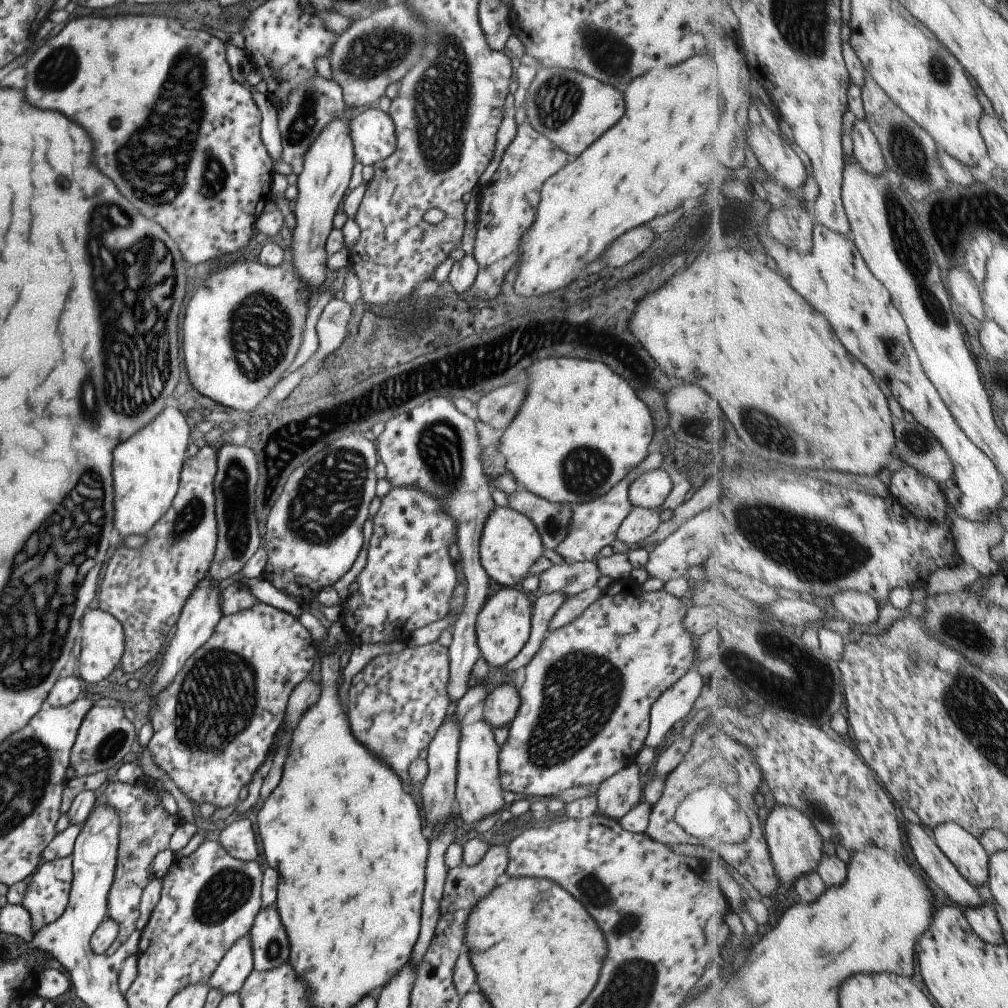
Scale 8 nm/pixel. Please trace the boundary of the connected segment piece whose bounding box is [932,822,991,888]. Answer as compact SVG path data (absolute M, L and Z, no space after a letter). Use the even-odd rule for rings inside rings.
M947 822L932 832L942 850L976 888L990 884L991 854L979 837L957 822Z

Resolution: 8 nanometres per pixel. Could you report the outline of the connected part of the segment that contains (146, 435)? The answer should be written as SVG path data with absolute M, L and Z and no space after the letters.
M166 408L150 422L150 426L142 428L134 438L118 444L113 450L114 526L124 538L132 534L145 536L172 506L180 484L180 472L187 458L190 434L186 418L176 408Z

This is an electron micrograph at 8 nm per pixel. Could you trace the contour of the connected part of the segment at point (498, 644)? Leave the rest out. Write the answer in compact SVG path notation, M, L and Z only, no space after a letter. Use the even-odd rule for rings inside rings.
M499 586L488 596L488 600L476 618L476 636L480 650L480 658L484 658L492 667L506 666L528 642L531 633L530 601L519 587Z

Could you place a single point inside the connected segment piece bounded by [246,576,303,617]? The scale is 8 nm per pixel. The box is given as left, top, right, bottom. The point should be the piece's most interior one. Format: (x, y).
(264, 592)

